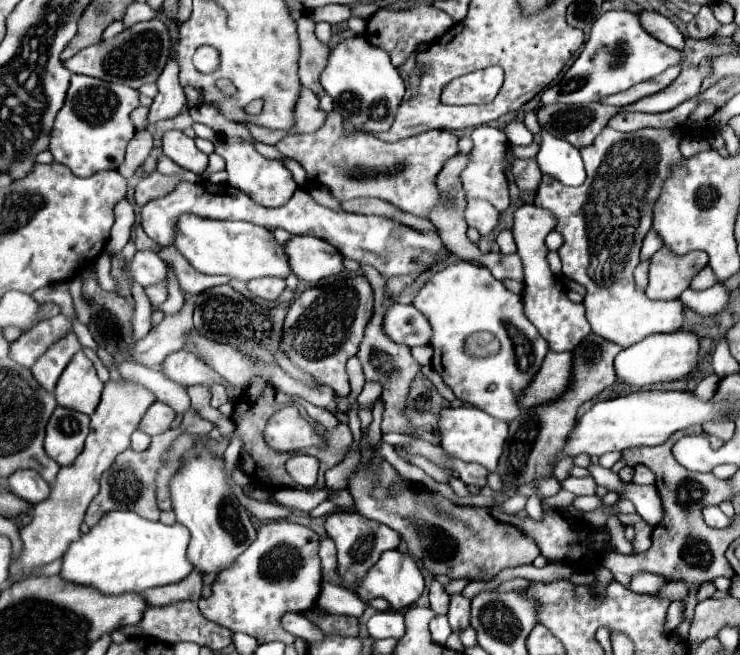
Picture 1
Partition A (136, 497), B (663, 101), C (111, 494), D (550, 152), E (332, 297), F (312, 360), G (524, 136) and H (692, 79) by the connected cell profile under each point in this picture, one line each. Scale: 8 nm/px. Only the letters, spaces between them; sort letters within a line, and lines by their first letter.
A C
B H
D
E F
G

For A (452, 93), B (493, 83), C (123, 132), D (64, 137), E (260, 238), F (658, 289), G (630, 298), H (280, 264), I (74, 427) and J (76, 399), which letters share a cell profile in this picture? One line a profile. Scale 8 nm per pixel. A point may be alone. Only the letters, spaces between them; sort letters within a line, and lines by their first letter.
A B
C D
E H
F
G
I
J

